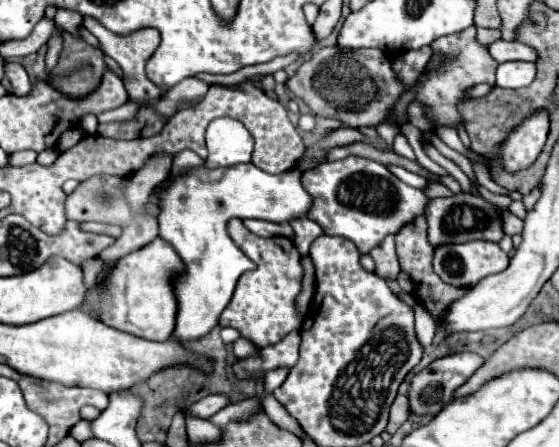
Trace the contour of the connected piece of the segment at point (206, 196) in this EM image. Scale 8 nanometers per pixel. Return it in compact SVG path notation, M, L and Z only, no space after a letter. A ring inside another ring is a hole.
M253 163L225 169L205 169L205 165L199 165L185 169L177 177L171 177L167 187L159 189L159 237L173 245L187 269L185 277L181 275L175 283L175 295L179 303L175 327L177 339L187 341L207 335L217 325L221 311L231 301L239 277L255 267L227 233L229 219L239 217L283 223L307 215L311 207L311 195L303 189L299 177L301 173L297 169L269 175ZM181 193L187 193L187 199L181 199Z

